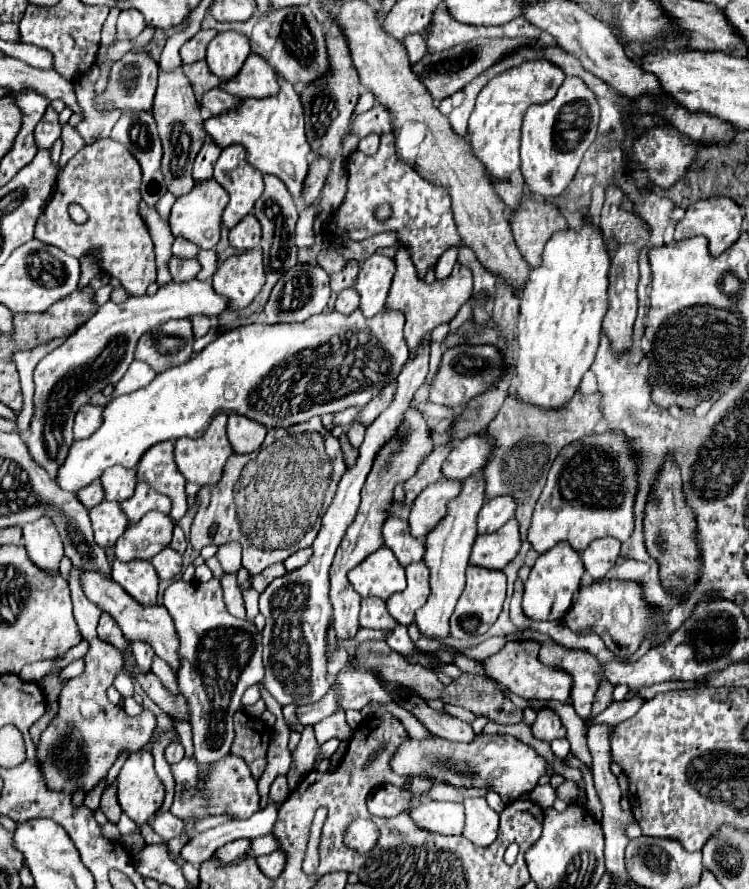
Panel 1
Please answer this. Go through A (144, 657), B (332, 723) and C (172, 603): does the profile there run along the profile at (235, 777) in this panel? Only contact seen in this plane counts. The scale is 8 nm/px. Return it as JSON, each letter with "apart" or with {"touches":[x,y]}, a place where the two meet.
{"A":"apart","B":"apart","C":{"touches":[209,764]}}

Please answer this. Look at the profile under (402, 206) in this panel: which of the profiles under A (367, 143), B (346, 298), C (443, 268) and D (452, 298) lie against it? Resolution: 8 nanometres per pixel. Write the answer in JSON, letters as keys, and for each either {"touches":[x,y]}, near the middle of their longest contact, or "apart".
{"A":{"touches":[374,153]},"B":"apart","C":{"touches":[444,251]},"D":{"touches":[412,260]}}

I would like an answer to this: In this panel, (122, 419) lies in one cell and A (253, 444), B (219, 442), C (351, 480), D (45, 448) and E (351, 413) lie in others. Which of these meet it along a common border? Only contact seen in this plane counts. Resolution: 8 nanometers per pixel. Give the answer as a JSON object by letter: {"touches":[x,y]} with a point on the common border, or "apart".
{"A":{"touches":[249,418]},"B":{"touches":[204,431]},"C":{"touches":[402,367]},"D":{"touches":[63,460]},"E":{"touches":[348,407]}}

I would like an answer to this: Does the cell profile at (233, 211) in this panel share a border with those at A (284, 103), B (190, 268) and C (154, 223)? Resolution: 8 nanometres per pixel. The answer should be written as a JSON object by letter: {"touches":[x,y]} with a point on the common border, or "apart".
{"A":{"touches":[245,156]},"B":"apart","C":"apart"}

